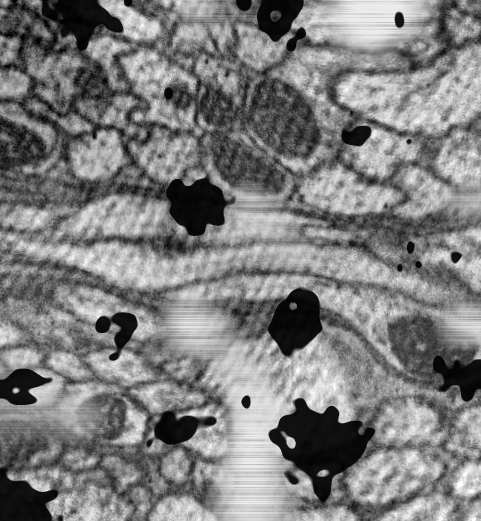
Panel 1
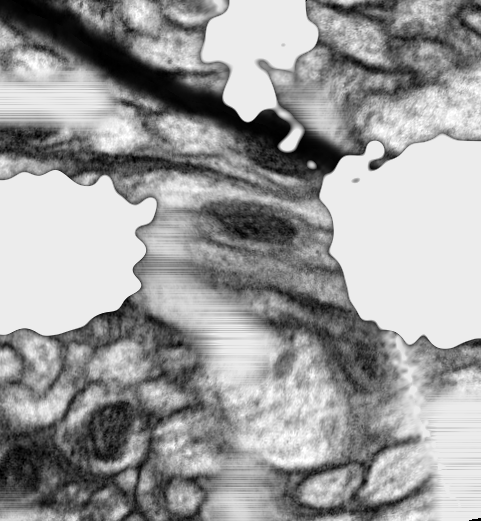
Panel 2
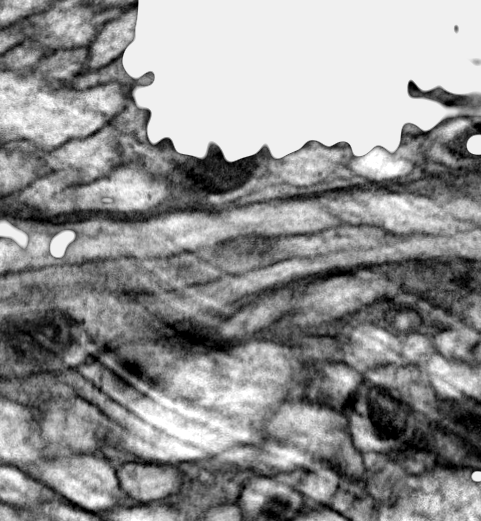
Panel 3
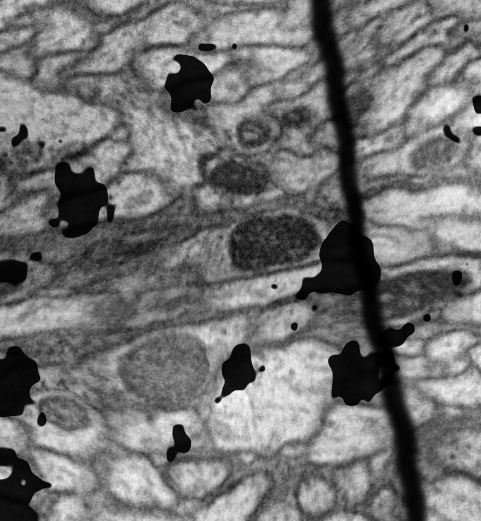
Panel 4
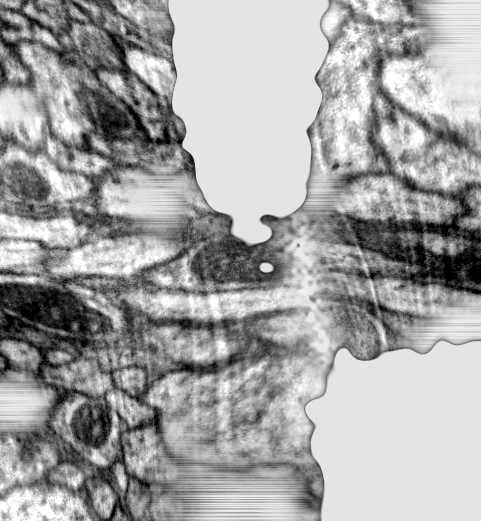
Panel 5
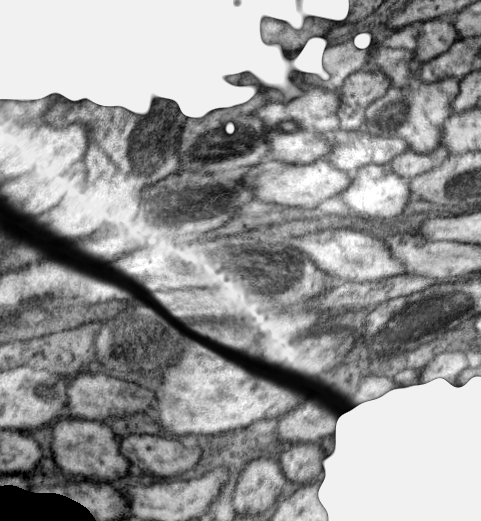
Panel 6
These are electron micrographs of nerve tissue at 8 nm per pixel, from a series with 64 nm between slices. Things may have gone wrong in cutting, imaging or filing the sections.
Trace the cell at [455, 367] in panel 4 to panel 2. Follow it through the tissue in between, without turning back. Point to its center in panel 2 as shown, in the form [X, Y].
[44, 361]

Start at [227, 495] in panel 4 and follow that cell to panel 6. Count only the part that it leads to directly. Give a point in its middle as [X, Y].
[172, 503]

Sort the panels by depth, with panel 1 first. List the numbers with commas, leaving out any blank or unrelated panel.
1, 3, 2, 6, 5, 4

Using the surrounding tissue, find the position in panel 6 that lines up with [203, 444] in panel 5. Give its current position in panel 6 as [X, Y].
[278, 399]

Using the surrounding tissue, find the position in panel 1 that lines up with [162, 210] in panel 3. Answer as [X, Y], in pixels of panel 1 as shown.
[311, 210]

